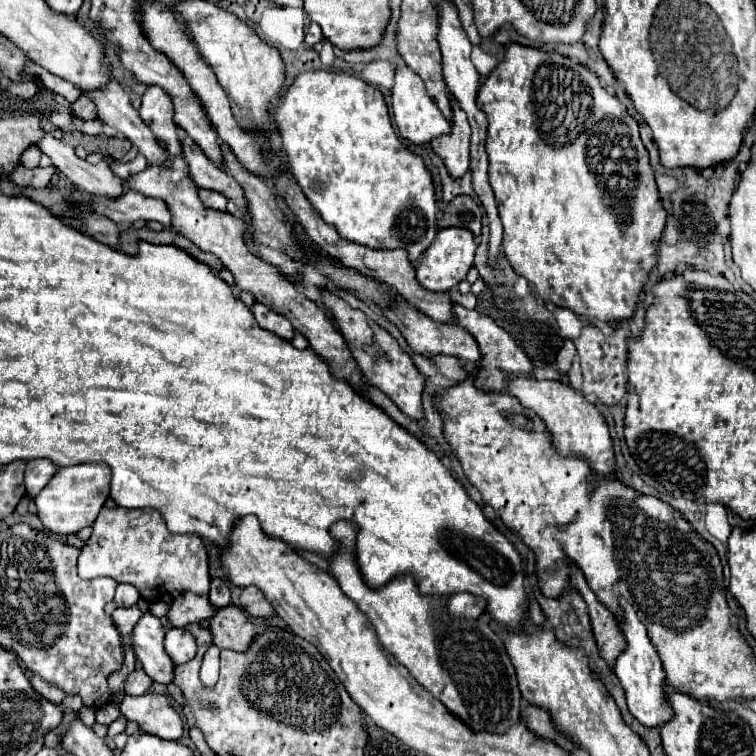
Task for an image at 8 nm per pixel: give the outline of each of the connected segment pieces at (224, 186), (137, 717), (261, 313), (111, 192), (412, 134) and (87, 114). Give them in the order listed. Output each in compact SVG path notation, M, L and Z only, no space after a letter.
M182 133L182 149L184 149L184 159L190 167L190 175L196 181L196 185L200 189L212 189L222 193L224 197L232 199L236 203L236 207L244 213L244 191L240 189L240 185L234 181L232 175L224 173L222 169L218 169L204 153L202 149L188 137Z
M144 693L140 697L124 695L120 701L120 711L128 721L136 721L142 731L164 737L168 741L178 741L184 731L184 723L178 711L164 695Z
M256 303L256 305L252 307L252 313L254 313L256 321L260 323L260 327L264 327L264 329L276 333L278 337L282 337L282 339L286 339L286 341L292 341L294 329L292 329L292 323L290 323L284 315L280 315L280 313L268 309L268 307L262 305L262 303Z
M44 133L44 137L36 141L36 147L44 155L48 155L52 163L58 167L58 171L66 175L80 191L86 191L96 197L108 197L108 199L116 199L120 197L120 193L124 193L124 185L120 177L112 173L108 163L92 165L80 159L70 143L60 141L50 133Z
M400 65L396 69L396 83L392 89L392 109L394 109L394 119L396 119L400 135L412 145L424 145L424 143L428 143L436 137L448 135L452 131L446 117L440 113L440 109L436 107L432 97L426 93L424 81L406 65Z
M80 95L76 103L70 103L70 113L72 113L76 119L82 119L82 121L98 119L96 105L94 105L94 101L88 99L86 95Z

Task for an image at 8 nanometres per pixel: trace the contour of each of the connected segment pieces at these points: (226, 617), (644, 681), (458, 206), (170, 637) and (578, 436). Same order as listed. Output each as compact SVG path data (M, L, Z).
M234 605L216 609L216 615L210 619L210 631L218 649L232 649L240 653L248 651L252 641L258 637L248 615Z
M620 599L620 605L624 609L624 619L620 623L624 637L626 637L626 651L616 659L614 665L614 673L620 679L624 693L626 693L626 703L630 713L646 727L656 727L656 725L664 725L672 719L672 709L668 705L666 699L666 689L664 689L664 667L660 661L660 655L656 653L652 641L646 635L644 623L638 619L636 611L632 609L632 605L626 599Z
M466 195L454 197L448 203L442 219L438 221L438 227L464 227L474 235L480 235L482 207L472 197L466 197Z
M168 629L164 645L174 663L186 663L196 655L196 639L186 629Z
M512 375L506 379L506 391L514 395L524 407L534 409L542 421L548 425L552 439L554 439L554 449L568 457L580 457L590 463L590 467L600 473L608 475L614 473L614 451L612 451L612 439L608 433L606 419L602 413L596 409L594 403L590 403L582 393L576 393L570 385L560 383L560 381L540 381L536 377L528 375Z

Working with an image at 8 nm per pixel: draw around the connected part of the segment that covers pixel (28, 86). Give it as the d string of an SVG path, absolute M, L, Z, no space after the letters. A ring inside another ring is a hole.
M2 77L2 83L4 83L4 89L6 89L6 91L10 91L10 93L14 93L14 95L20 95L20 97L24 97L24 99L30 99L30 97L36 93L36 89L38 89L38 85L36 85L34 81L14 83L12 79Z

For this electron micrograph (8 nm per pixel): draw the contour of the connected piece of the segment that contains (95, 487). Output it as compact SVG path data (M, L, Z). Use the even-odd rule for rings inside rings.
M80 463L80 465L58 469L56 475L50 479L50 483L34 499L38 507L38 519L42 521L44 529L48 529L54 535L78 533L82 527L88 527L96 521L100 509L110 497L108 485L110 485L108 465Z

